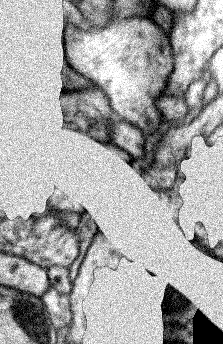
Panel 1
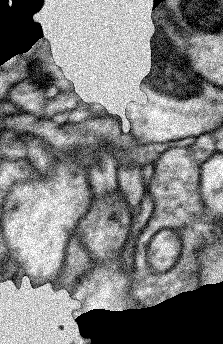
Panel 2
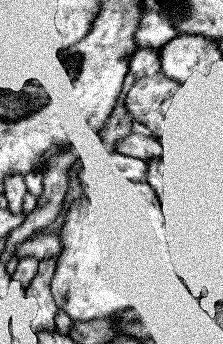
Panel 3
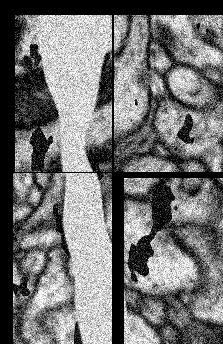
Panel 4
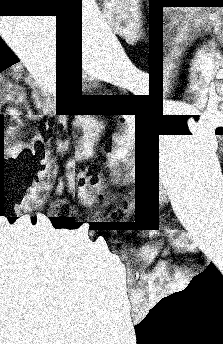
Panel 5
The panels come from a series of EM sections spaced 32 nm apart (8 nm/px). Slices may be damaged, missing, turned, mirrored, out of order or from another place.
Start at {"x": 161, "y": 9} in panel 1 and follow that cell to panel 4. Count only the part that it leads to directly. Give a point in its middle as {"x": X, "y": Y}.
{"x": 132, "y": 300}

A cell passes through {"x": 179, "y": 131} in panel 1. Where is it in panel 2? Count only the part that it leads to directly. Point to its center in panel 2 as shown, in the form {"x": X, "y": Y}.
{"x": 98, "y": 131}

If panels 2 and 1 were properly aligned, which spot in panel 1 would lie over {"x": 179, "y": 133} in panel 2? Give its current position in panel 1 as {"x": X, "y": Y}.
{"x": 85, "y": 270}

